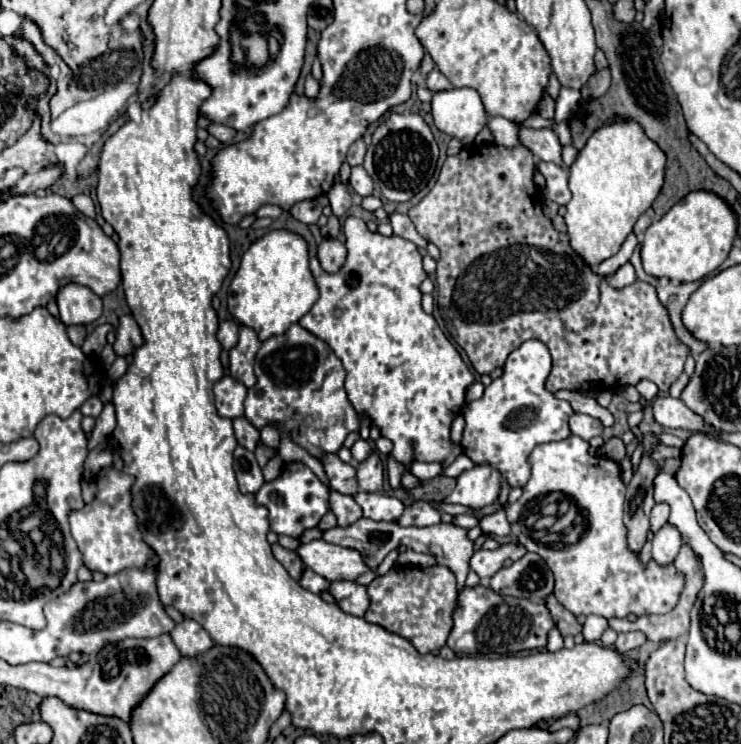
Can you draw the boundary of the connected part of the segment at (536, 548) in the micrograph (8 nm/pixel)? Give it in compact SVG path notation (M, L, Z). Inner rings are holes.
M569 436L567 440L559 440L559 442L549 442L549 444L541 444L541 446L537 446L537 448L531 452L531 456L529 456L529 464L531 464L531 478L529 478L529 482L523 486L523 496L521 496L517 502L509 504L505 512L507 512L507 520L509 520L509 524L511 524L511 534L517 538L517 542L523 544L529 552L539 554L539 556L547 562L547 566L551 568L551 572L553 572L553 576L555 576L555 590L553 590L555 598L557 598L557 600L559 600L569 612L573 612L575 616L579 616L579 614L585 614L585 616L589 616L589 614L597 614L597 616L603 616L603 618L627 618L629 614L645 616L645 614L665 614L665 612L669 612L669 610L677 604L679 594L681 594L681 590L683 590L683 576L675 570L673 564L671 564L671 566L657 566L655 562L649 562L647 566L643 566L643 564L639 562L639 558L627 548L627 530L625 530L625 526L623 526L625 484L623 484L623 480L621 480L621 466L619 466L617 462L613 462L611 458L591 456L591 454L589 454L589 442L585 442L585 440L579 438L579 436ZM559 496L567 496L567 498L571 498L571 502L573 502L575 508L577 508L577 522L579 522L579 524L573 526L573 530L577 528L577 538L569 538L569 542L555 542L555 544L561 544L561 546L549 546L551 542L539 542L539 540L535 538L533 524L535 524L535 520L541 518L541 516L557 514L557 512L559 512Z

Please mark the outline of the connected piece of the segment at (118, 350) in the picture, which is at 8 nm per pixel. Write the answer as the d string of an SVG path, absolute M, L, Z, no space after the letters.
M125 314L119 318L119 328L117 328L117 340L113 344L115 354L117 356L127 356L131 354L137 346L141 346L143 338L141 338L141 330L137 326L137 322Z

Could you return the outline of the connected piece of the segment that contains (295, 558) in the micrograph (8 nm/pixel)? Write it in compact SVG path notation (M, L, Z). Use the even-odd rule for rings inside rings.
M273 544L273 556L285 566L285 570L287 570L295 580L299 580L299 576L303 576L305 564L303 564L303 560L299 560L299 554L297 554L297 552L291 552L291 550L281 548L279 544Z

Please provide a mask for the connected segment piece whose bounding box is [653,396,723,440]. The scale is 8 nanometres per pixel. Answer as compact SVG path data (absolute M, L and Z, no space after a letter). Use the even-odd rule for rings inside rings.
M657 396L653 400L653 416L655 422L663 428L681 428L689 432L707 434L713 440L721 440L723 432L711 424L707 424L699 414L691 412L681 400L675 400L671 396Z

